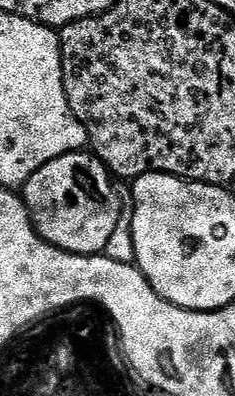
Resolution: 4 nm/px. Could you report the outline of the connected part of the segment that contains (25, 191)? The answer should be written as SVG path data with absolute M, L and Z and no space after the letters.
M84 150L53 158L53 162L41 166L41 170L37 170L37 174L23 185L21 195L31 216L31 224L41 239L78 256L98 256L106 253L109 238L113 238L113 230L117 230L117 222L125 210L124 205L119 205L119 196L111 183L113 177L107 167L90 151Z

